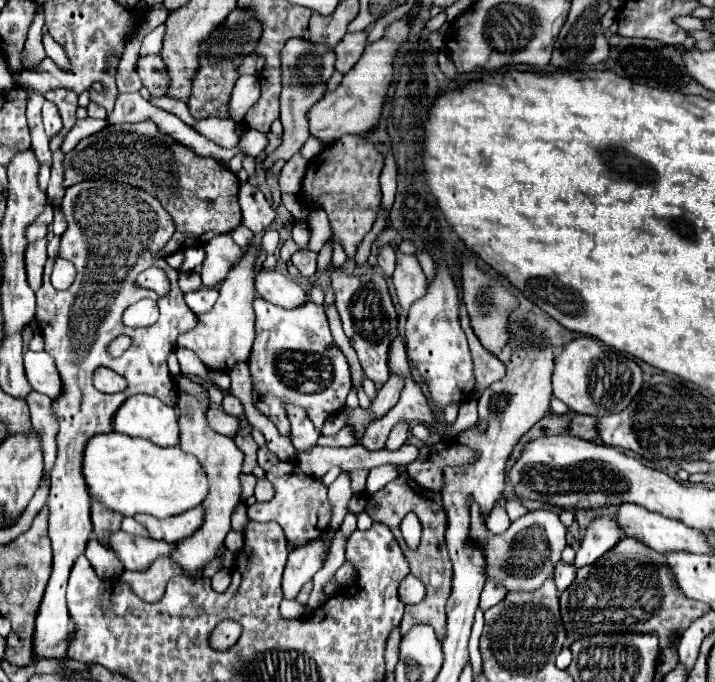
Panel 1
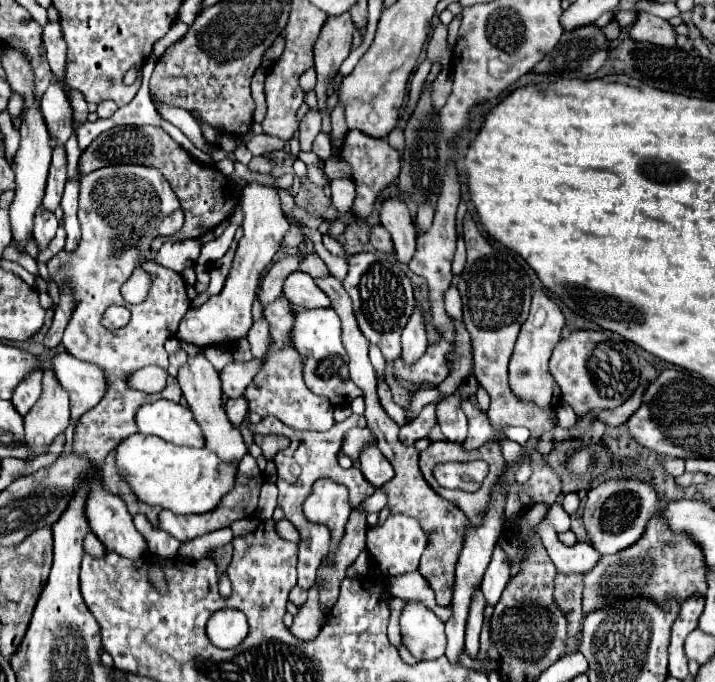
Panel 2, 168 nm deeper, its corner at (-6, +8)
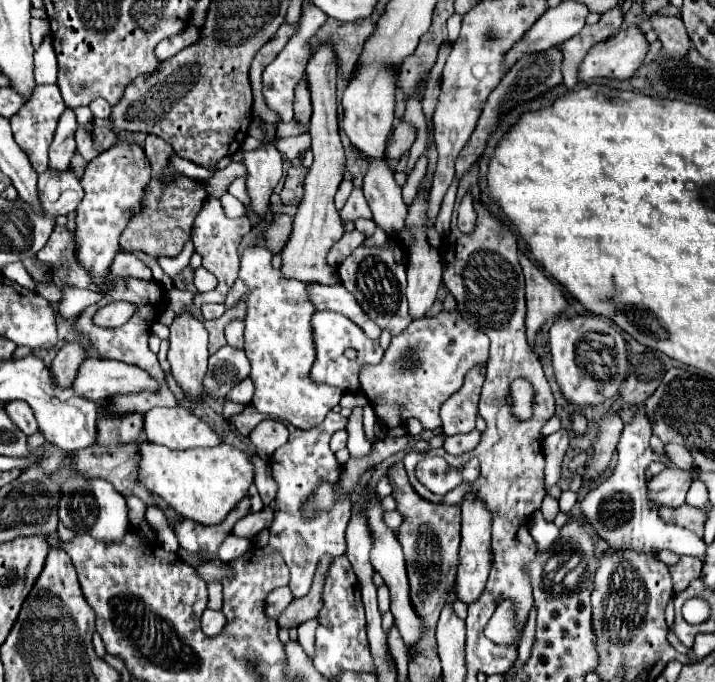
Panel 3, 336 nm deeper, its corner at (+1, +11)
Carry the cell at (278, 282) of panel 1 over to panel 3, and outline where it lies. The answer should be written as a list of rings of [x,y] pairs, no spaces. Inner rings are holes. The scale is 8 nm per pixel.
[[[313,283],[313,285],[309,285],[309,295],[311,295],[311,301],[317,309],[343,313],[353,323],[357,323],[369,337],[379,339],[381,327],[367,317],[367,313],[361,309],[361,305],[353,297],[353,293],[349,293],[341,283],[337,283],[337,285]]]

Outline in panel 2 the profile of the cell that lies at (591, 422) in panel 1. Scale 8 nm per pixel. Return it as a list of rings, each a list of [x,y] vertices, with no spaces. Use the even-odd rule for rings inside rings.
[[[648,382],[640,384],[640,388],[638,388],[638,390],[636,390],[636,392],[634,392],[622,406],[618,406],[618,408],[614,408],[614,410],[602,410],[602,412],[598,412],[596,420],[600,420],[604,426],[620,428],[620,426],[628,420],[628,416],[640,406],[640,396],[642,396],[646,384],[648,384]]]

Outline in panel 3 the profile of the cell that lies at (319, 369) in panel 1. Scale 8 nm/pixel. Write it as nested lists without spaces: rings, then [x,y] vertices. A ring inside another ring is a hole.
[[[317,311],[313,315],[313,335],[317,345],[317,361],[311,369],[311,377],[317,383],[327,383],[333,387],[339,387],[345,393],[357,393],[359,391],[359,369],[363,363],[377,363],[383,357],[383,349],[379,345],[379,339],[369,339],[351,319],[347,319],[341,313],[333,311]],[[355,349],[357,357],[347,359],[345,351]]]

